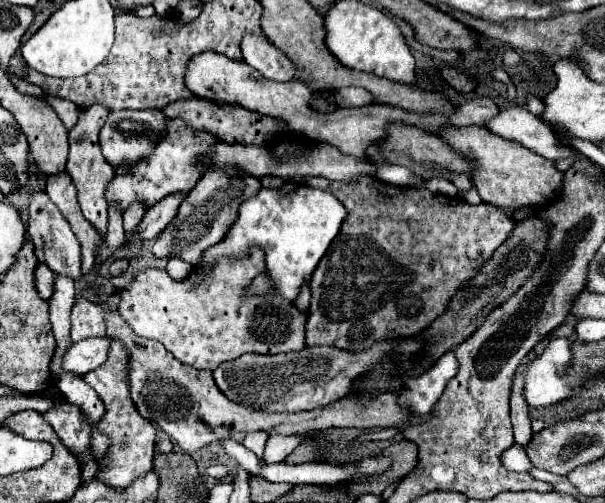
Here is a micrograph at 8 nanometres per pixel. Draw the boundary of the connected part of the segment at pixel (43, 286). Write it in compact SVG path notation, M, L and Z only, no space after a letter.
M37 263L35 267L35 287L39 297L47 301L53 289L53 271L45 263Z

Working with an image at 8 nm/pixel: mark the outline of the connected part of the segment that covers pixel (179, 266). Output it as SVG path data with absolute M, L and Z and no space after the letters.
M171 259L169 263L167 263L167 267L165 267L165 271L175 279L175 281L185 281L187 279L187 275L191 273L191 265L189 263L185 263L185 261L179 261L179 259Z

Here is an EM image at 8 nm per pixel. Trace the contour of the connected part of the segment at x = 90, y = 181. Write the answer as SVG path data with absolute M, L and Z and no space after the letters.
M101 105L81 111L81 119L69 131L69 161L67 161L67 173L71 175L71 179L73 179L75 187L77 187L77 199L81 203L83 215L103 235L105 235L105 223L107 223L105 189L115 177L115 169L107 163L107 159L103 157L101 147L99 147L99 127L103 127L105 119L107 119L107 111Z

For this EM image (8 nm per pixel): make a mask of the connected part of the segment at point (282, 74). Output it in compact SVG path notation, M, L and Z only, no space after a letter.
M245 35L243 43L243 59L247 65L257 69L263 77L271 81L293 81L297 79L293 63L267 39Z

